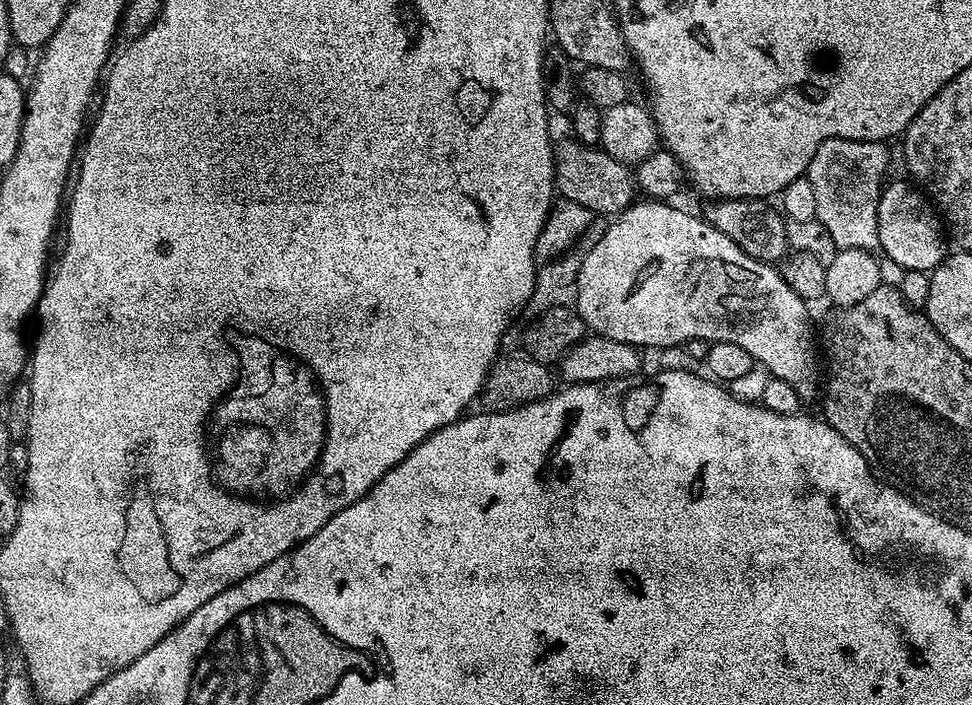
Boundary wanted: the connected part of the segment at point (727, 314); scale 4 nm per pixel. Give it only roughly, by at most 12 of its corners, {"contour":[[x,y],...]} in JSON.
{"contour":[[629,204],[574,310],[644,347],[734,342],[801,398],[809,305],[699,215]]}

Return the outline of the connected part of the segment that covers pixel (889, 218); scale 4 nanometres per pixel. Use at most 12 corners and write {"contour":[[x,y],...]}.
{"contour":[[907,179],[883,185],[879,251],[906,272],[944,261],[941,217]]}

